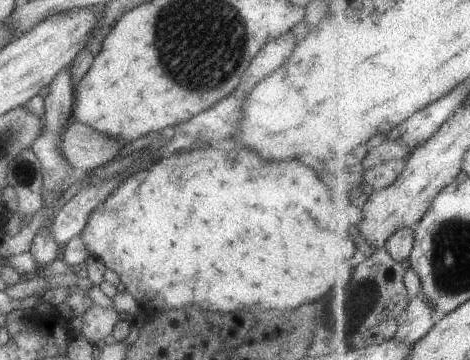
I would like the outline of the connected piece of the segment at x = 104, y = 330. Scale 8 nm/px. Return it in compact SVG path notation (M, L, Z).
M93 304L83 312L81 334L86 337L88 342L93 344L111 334L114 324L120 318L122 316L113 306L102 308L102 306Z

